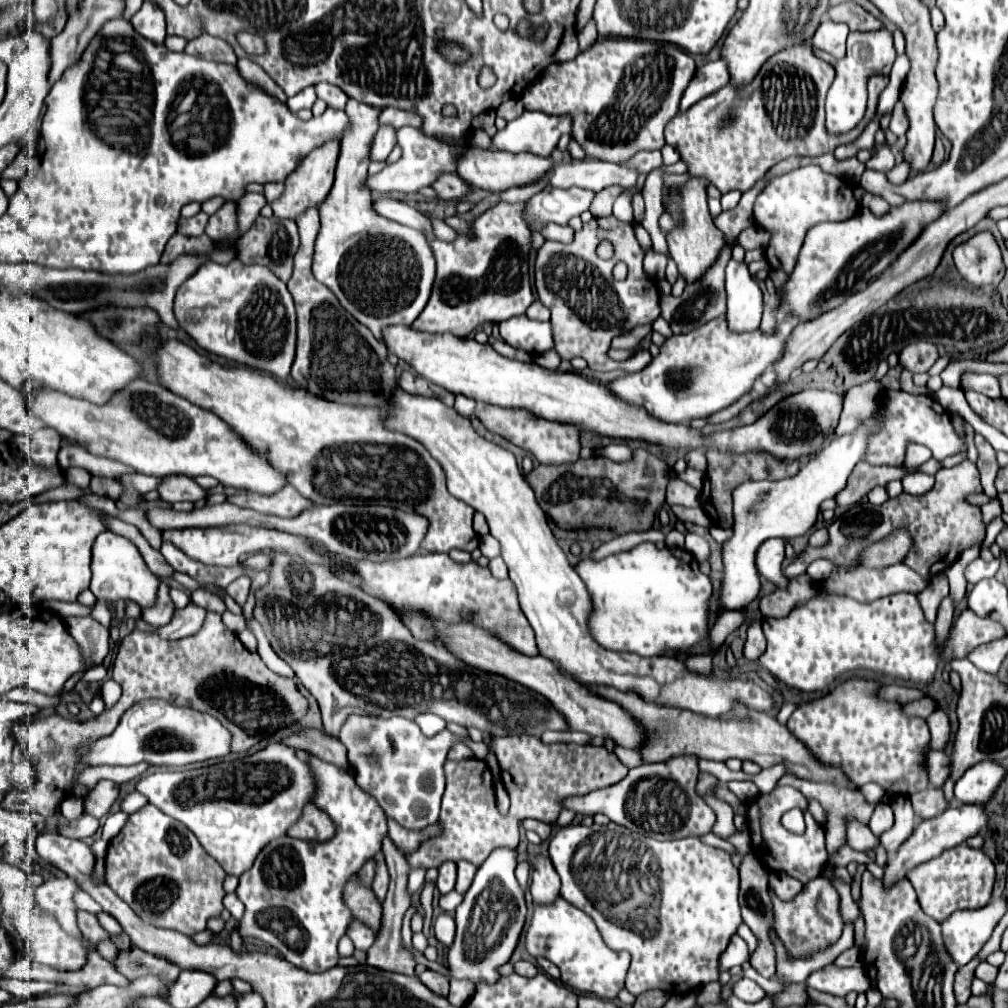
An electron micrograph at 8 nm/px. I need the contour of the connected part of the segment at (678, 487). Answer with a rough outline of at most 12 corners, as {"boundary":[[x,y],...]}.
{"boundary":[[672,478],[666,504],[696,508],[700,490]]}

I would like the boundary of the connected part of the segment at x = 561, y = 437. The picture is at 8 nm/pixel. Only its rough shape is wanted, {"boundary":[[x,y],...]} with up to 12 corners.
{"boundary":[[478,406],[492,432],[540,464],[578,460],[580,428]]}

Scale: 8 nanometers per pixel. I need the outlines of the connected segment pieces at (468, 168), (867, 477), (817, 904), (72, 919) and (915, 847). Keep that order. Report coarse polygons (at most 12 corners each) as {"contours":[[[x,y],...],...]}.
{"contours":[[[466,150],[458,174],[490,192],[554,170],[536,154]],[[862,460],[838,506],[856,504],[872,488],[902,480],[904,466],[870,466]],[[822,876],[788,902],[774,896],[776,934],[790,958],[842,934],[838,892]],[[70,876],[36,888],[36,902],[58,916],[64,930],[80,936],[74,894],[82,890]],[[952,804],[888,858],[882,884],[986,826],[984,806]]]}

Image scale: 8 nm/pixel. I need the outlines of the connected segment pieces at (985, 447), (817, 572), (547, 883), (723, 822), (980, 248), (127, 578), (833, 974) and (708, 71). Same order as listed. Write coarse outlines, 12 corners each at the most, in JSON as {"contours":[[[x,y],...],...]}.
{"contours":[[[974,434],[976,466],[984,494],[996,498],[994,478],[1000,470],[994,448]],[[816,560],[810,566],[810,576],[828,578],[834,564]],[[528,852],[530,894],[538,904],[558,896],[550,858]],[[704,796],[716,810],[714,834],[730,838],[738,832],[734,812],[728,804]],[[990,232],[954,250],[958,272],[972,284],[1004,276],[1000,246]],[[110,530],[92,550],[94,620],[110,629],[108,600],[142,610],[156,604],[160,578],[138,548]],[[830,964],[810,974],[808,986],[834,996],[864,994],[864,968]],[[726,60],[696,70],[680,112],[730,82]]]}

